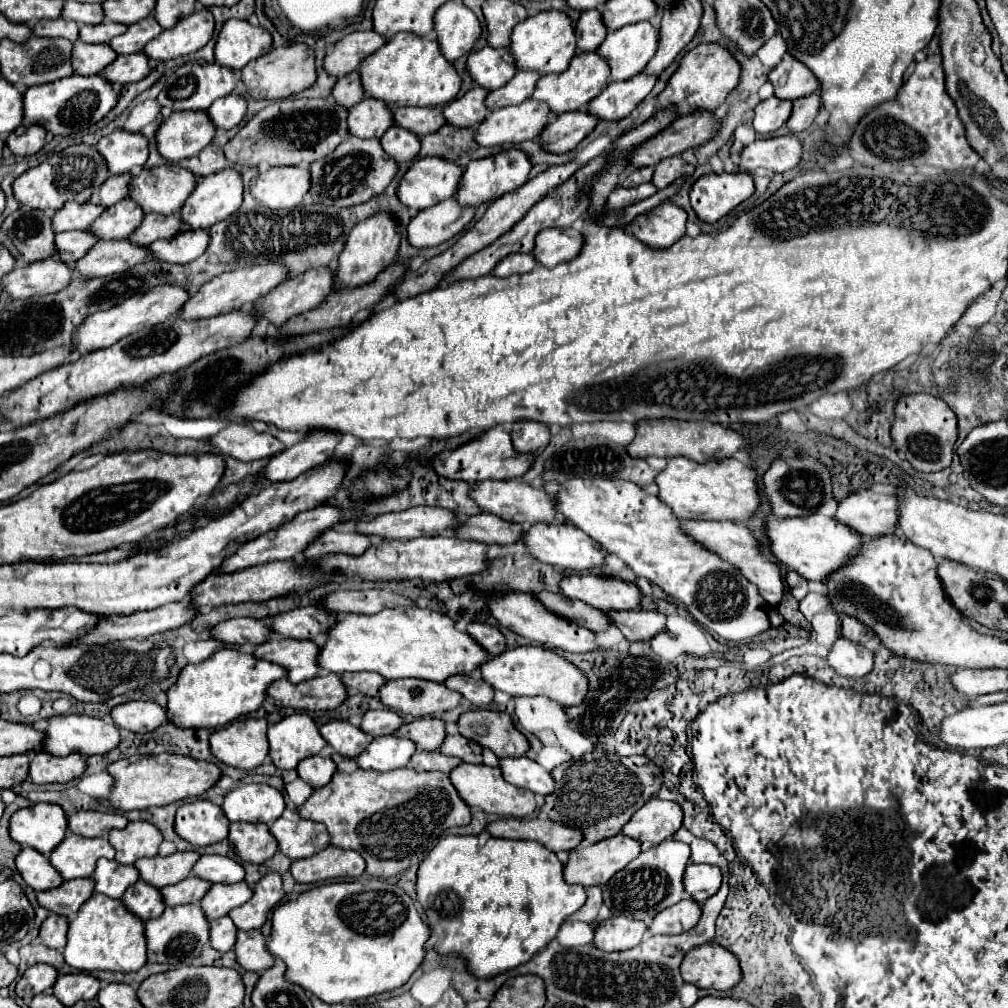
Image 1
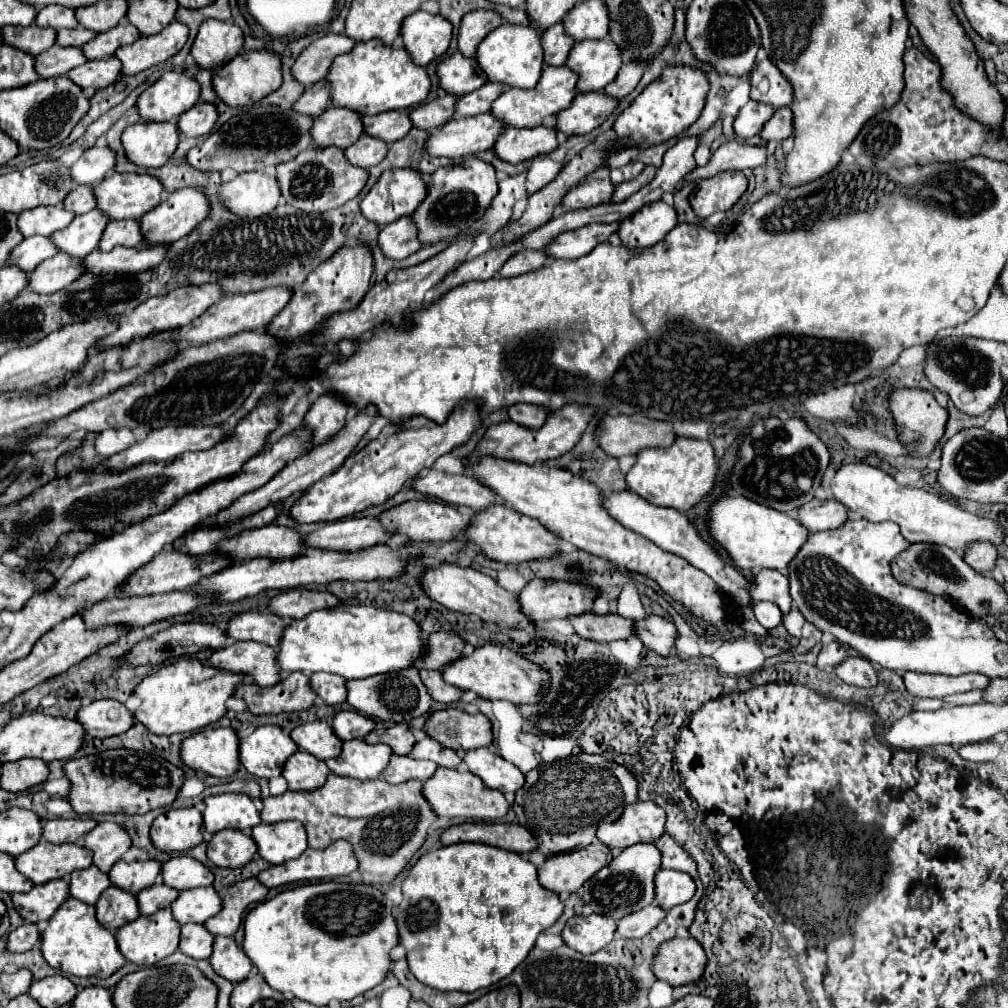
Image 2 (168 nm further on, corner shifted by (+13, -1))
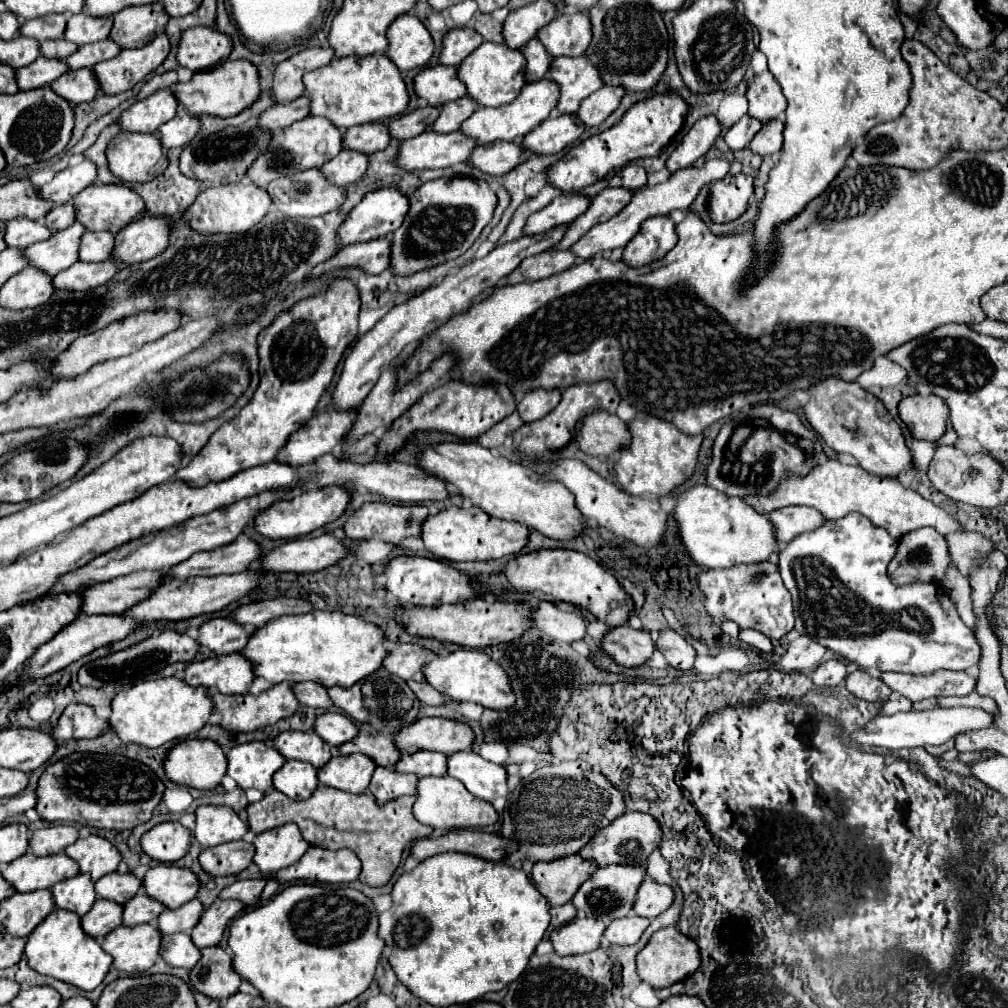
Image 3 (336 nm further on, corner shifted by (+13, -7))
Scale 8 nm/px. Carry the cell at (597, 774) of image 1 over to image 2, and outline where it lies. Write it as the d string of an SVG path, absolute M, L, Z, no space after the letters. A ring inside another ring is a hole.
M578 754L570 760L540 764L526 774L526 784L516 792L512 810L520 824L538 836L538 850L552 856L584 848L594 842L602 822L616 822L622 810L638 800L638 780L632 770L604 756Z

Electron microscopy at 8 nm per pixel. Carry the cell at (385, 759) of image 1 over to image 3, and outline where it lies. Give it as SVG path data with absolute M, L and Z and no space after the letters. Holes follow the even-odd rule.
M350 754L334 756L326 766L318 770L318 780L324 786L344 790L350 794L362 794L376 770L376 764L368 756Z

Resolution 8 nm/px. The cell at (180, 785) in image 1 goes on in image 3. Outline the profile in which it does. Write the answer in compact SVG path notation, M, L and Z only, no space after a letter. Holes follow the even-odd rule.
M74 752L66 758L48 764L42 772L36 788L36 812L46 822L76 822L82 826L94 826L104 830L126 830L142 822L148 822L152 810L160 804L164 784L154 776L154 772L142 762L130 760L122 754L94 754L94 752Z

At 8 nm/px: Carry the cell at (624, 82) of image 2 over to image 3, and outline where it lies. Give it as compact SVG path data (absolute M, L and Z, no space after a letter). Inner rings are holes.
M602 86L592 96L588 96L588 100L584 100L580 104L576 118L584 126L600 126L618 108L618 102L622 100L622 96L624 96L622 88Z

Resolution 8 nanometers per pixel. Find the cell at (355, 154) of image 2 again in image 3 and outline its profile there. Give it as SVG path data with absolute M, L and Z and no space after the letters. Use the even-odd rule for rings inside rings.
M342 150L338 156L328 160L326 164L322 164L320 172L330 184L346 188L348 184L354 184L356 180L360 180L360 176L364 176L366 168L368 168L368 156L364 156L360 152Z

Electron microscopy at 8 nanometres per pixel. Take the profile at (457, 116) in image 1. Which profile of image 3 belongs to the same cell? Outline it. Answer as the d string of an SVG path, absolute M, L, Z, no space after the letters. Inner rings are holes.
M422 106L422 108L416 108L414 112L410 112L410 114L404 114L404 116L390 120L388 132L394 140L408 140L408 138L414 138L420 132L428 130L430 124L436 120L436 116L438 116L438 108Z

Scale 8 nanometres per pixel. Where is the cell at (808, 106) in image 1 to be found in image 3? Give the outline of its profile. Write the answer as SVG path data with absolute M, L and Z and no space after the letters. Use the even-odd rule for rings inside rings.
M772 120L762 126L762 130L752 138L750 150L760 156L770 156L782 150L782 130L784 122L782 120Z

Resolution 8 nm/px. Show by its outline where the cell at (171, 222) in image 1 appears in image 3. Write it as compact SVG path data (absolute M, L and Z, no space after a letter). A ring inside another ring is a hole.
M84 232L80 242L80 260L102 262L108 260L114 246L112 232Z

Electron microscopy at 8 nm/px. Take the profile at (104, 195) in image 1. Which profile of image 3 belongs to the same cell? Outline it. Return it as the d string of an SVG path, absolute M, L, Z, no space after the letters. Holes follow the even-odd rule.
M68 202L68 204L54 206L54 208L46 214L44 224L46 224L52 232L58 232L58 230L64 230L64 228L68 228L70 224L74 224L74 220L76 220L76 212L74 212L72 202Z

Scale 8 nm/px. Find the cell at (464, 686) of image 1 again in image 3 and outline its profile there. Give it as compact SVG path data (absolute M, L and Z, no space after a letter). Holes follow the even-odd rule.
M408 682L410 690L416 694L416 698L422 702L422 704L428 704L428 706L440 706L444 704L444 696L440 692L436 692L428 682Z

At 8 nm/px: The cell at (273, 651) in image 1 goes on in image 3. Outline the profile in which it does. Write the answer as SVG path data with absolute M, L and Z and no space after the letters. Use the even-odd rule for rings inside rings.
M234 652L188 664L182 680L190 686L216 688L222 694L242 694L254 680L254 672L250 660Z

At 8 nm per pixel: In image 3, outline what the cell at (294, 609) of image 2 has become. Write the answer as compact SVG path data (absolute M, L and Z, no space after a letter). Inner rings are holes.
M270 598L270 600L260 600L260 602L250 602L250 604L242 604L238 608L232 610L230 620L242 624L242 626L252 626L252 628L260 628L264 626L268 620L284 616L284 614L300 614L300 612L310 612L312 606L306 600L300 598Z

